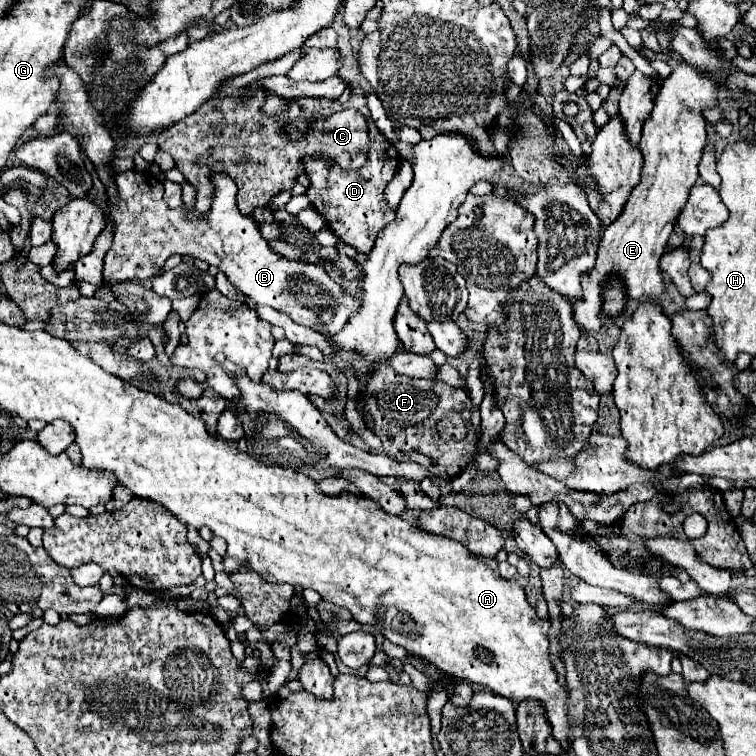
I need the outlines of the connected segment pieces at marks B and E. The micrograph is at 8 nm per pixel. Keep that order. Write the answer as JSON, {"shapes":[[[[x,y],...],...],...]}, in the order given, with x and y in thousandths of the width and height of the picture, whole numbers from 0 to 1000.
{"shapes":[[[[177,225],[156,228],[153,243],[159,270],[146,272],[153,307],[148,328],[138,339],[138,370],[190,373],[209,362],[228,336],[254,339],[291,354],[304,376],[336,399],[381,415],[397,431],[437,444],[447,442],[468,410],[474,410],[476,397],[452,384],[423,349],[392,347],[360,333],[354,320],[344,312],[341,296],[331,286],[317,283],[312,272],[312,243],[307,235],[299,230],[283,230],[280,238],[286,246],[280,278],[262,286],[259,278],[224,275],[214,262],[217,246],[206,243],[201,230]]],[[[899,82],[889,98],[873,108],[862,153],[849,169],[849,185],[844,193],[852,209],[849,238],[841,251],[836,251],[820,288],[799,304],[796,320],[791,325],[788,352],[770,368],[772,394],[757,405],[765,431],[775,437],[796,434],[799,418],[794,376],[810,362],[823,362],[831,394],[878,386],[873,341],[878,336],[884,312],[892,307],[892,291],[905,275],[913,249],[923,238],[923,214],[934,188],[934,159],[929,146],[947,140],[950,122],[952,111],[947,103],[923,95],[907,82]]]]}

